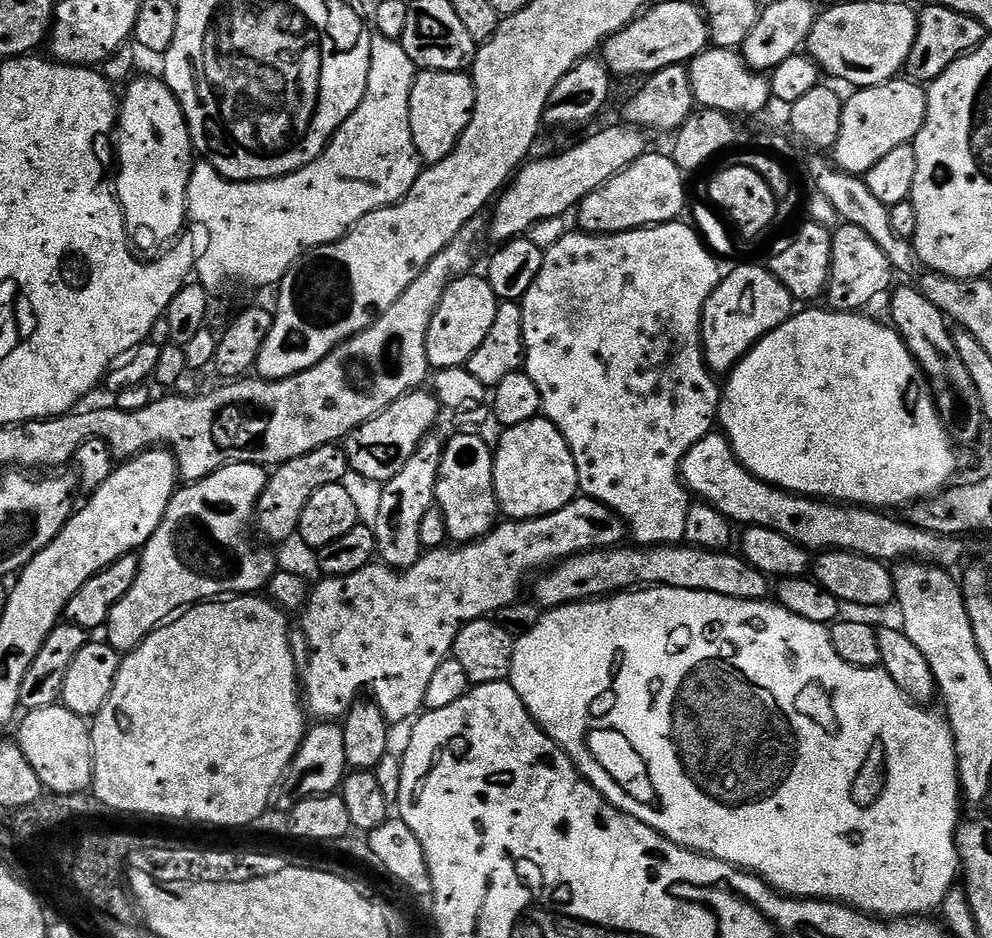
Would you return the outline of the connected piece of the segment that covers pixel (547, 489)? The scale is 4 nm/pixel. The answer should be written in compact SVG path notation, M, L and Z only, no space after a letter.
M543 415L536 416L530 422L522 422L513 428L503 429L499 433L500 445L495 445L492 469L494 470L494 490L496 502L501 513L505 512L508 520L533 520L539 516L550 514L554 510L562 510L571 500L575 500L580 492L578 470L574 466L574 458L566 438L551 420Z

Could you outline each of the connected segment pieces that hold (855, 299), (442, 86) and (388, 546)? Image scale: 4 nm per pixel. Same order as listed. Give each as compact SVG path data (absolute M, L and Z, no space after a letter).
M841 223L832 232L832 272L828 275L826 304L833 312L859 312L867 309L866 306L871 300L878 299L884 291L887 293L893 287L892 279L894 273L890 266L890 258L886 258L886 254L882 254L882 250L878 250L873 240L864 231L858 230L858 226Z
M417 71L416 81L410 90L410 134L414 138L416 154L425 165L442 162L456 148L470 118L474 114L474 82L467 71L463 72L425 72Z
M429 434L424 437L414 454L394 474L394 478L383 481L380 492L380 501L376 504L376 555L379 563L388 565L389 568L403 570L414 566L422 555L418 529L422 526L422 517L426 510L434 506L436 499L436 479L442 462L444 444L436 437Z

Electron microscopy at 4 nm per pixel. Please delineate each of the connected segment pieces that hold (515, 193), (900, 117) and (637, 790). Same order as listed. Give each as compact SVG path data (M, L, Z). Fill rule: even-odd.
M623 127L604 128L557 156L548 156L545 160L533 159L525 163L499 193L491 209L490 236L492 232L496 242L507 242L531 233L528 231L539 220L552 220L571 208L573 211L591 192L626 170L635 160L642 158L649 151L649 137L637 128Z
M897 78L887 80L885 84L853 91L851 94L852 97L844 100L842 126L830 149L830 156L837 168L852 176L863 177L870 166L886 158L890 150L903 144L911 144L915 140L926 118L928 93L923 84L907 78Z
M644 586L644 587L641 587L641 588L640 588L640 589L639 589L639 590L625 590L625 591L623 591L623 592L618 592L618 593L615 593L615 594L609 594L609 595L607 595L607 596L602 596L602 597L599 597L599 598L593 598L593 599L591 599L591 600L582 600L582 601L580 601L580 603L578 603L578 604L563 604L563 606L561 606L561 607L560 607L560 608L553 608L553 609L551 609L551 610L548 610L548 611L545 611L545 612L544 612L544 613L543 613L543 615L541 615L541 617L540 617L540 620L539 620L539 622L538 622L538 623L537 623L537 624L535 624L535 626L534 626L534 627L532 627L532 628L531 628L531 629L530 629L530 630L529 630L529 631L528 631L528 633L527 633L527 634L526 634L526 635L525 635L525 636L522 636L522 637L519 637L519 639L517 639L517 640L516 640L516 641L515 641L515 646L516 646L516 649L515 649L515 650L514 650L514 654L513 654L513 655L512 655L512 674L511 674L511 677L510 677L510 682L511 682L511 684L512 684L512 685L513 685L513 686L514 686L514 690L515 690L515 691L516 691L516 693L517 693L517 694L518 694L518 698L522 698L522 702L523 702L523 703L524 703L524 705L525 705L525 706L526 706L526 710L527 710L527 711L528 711L528 713L530 713L530 714L531 714L531 716L533 716L533 718L535 718L535 720L536 720L536 723L537 723L537 724L539 724L539 726L540 726L540 728L541 728L541 730L542 730L542 731L543 731L543 732L545 732L545 733L546 733L546 734L547 734L547 735L548 735L548 736L549 736L549 738L551 738L551 739L552 739L552 740L553 740L553 741L554 741L554 743L555 743L555 744L557 744L557 746L559 746L559 747L560 747L560 748L561 748L561 749L562 749L562 750L566 750L566 754L567 754L567 755L568 755L568 757L570 757L570 759L571 759L571 760L572 760L572 761L573 761L573 762L574 762L574 766L575 766L575 767L576 767L576 768L577 768L577 770L579 770L579 772L580 772L580 773L581 773L581 774L583 774L583 775L584 775L584 776L585 776L585 778L587 778L587 779L588 779L588 780L589 780L589 781L590 781L590 782L591 782L591 784L592 784L592 785L593 785L593 786L594 786L594 790L598 790L598 791L599 791L599 792L600 792L600 793L601 793L601 794L602 794L602 795L603 795L603 796L605 796L605 797L606 797L606 798L607 798L607 800L609 800L609 801L610 801L610 803L612 803L612 804L613 804L613 805L614 805L614 807L615 807L615 808L617 808L617 809L618 809L618 810L622 810L622 811L623 811L623 812L625 812L625 813L626 813L626 814L630 814L630 815L631 815L631 816L633 816L633 817L634 817L634 818L638 818L638 822L642 822L642 823L643 823L643 824L645 824L645 825L646 825L646 826L650 826L650 827L651 827L651 828L653 828L653 829L654 829L654 830L655 830L655 831L656 831L656 832L661 832L661 834L663 834L663 836L665 836L665 838L667 838L667 839L668 839L668 840L669 840L669 841L670 841L670 842L674 842L674 843L675 843L675 844L680 844L680 845L682 845L682 847L684 847L684 848L691 848L691 849L692 849L692 851L694 851L694 852L702 852L702 853L704 853L704 855L706 855L706 856L713 856L713 857L714 857L714 858L718 858L718 859L719 859L719 860L721 860L721 861L722 861L722 862L726 862L726 863L727 863L727 864L733 864L733 866L734 866L734 867L735 867L735 868L738 868L738 869L741 869L741 870L743 870L743 871L745 871L745 872L751 872L751 873L752 873L752 875L753 875L753 876L759 876L759 877L760 877L760 879L762 879L762 880L765 880L765 881L766 881L766 882L767 882L767 883L768 883L768 885L769 885L769 886L770 886L770 887L772 887L772 888L775 888L775 889L776 889L776 891L777 891L777 892L779 892L779 893L781 893L781 894L783 894L783 895L785 895L785 896L787 896L787 897L789 897L789 898L799 898L799 899L802 899L802 900L830 900L830 901L833 901L833 902L839 902L839 903L841 903L841 904L846 904L846 905L849 905L849 906L851 906L851 907L853 907L853 908L855 908L855 909L857 909L857 910L859 910L859 911L861 911L861 912L863 912L863 913L865 913L865 914L871 914L871 915L873 915L873 916L875 916L875 917L877 917L877 918L916 918L916 917L919 917L919 916L920 916L920 915L921 915L921 914L928 914L928 911L930 911L930 910L931 910L931 908L936 908L936 909L939 909L939 908L940 908L940 907L941 907L941 905L943 905L943 903L944 903L944 899L945 899L945 898L946 898L946 894L947 894L947 893L948 893L948 891L950 891L950 889L952 889L952 887L953 887L953 886L954 886L954 885L955 885L955 884L956 884L956 883L957 883L957 880L958 880L958 853L957 853L957 850L956 850L956 829L957 829L957 827L958 827L958 819L957 819L957 820L956 820L956 796L957 796L957 800L958 800L958 793L959 793L959 792L960 792L960 779L959 779L959 778L958 778L958 774L957 774L957 773L956 773L956 747L955 747L955 746L954 746L954 738L953 738L953 737L952 737L952 730L951 730L951 728L949 728L949 727L948 727L948 721L947 721L947 719L945 719L945 717L944 717L944 716L943 716L943 715L941 715L941 713L940 713L940 716L939 716L939 714L938 714L938 713L936 713L936 712L927 712L927 710L926 710L926 709L924 709L924 708L927 708L927 707L924 707L924 706L921 706L921 705L920 705L920 704L919 704L919 703L917 703L917 701L915 701L915 700L912 700L912 699L910 699L910 698L909 698L909 696L908 696L908 695L907 695L907 694L906 694L906 693L905 693L905 692L903 692L903 691L902 691L902 690L898 690L898 682L894 682L894 678L890 678L890 674L889 674L889 673L888 673L888 672L885 672L885 671L884 671L884 669L883 669L883 668L881 668L881 667L879 667L879 666L877 666L877 667L874 667L874 668L859 668L859 667L858 667L858 666L856 666L856 665L851 665L851 664L850 664L850 662L846 662L846 661L845 661L845 660L844 660L844 659L843 659L843 658L841 658L841 657L840 657L840 656L839 656L839 654L838 654L838 650L836 650L836 649L835 649L835 646L834 646L834 642L833 642L833 641L832 641L832 635L833 635L833 633L832 633L832 632L831 632L831 631L829 631L829 629L828 629L828 628L827 628L827 627L825 627L825 625L822 625L822 624L815 624L815 623L814 623L814 622L810 622L810 621L807 621L807 620L806 620L806 618L804 618L804 617L799 617L799 616L798 616L798 614L794 614L794 613L791 613L791 612L790 612L790 610L788 610L788 609L786 609L786 608L783 608L783 607L781 607L781 606L780 606L780 604L778 604L778 603L776 603L776 602L771 602L771 604L768 604L768 603L769 603L769 602L765 602L765 601L764 601L764 600L739 600L739 599L738 599L738 598L736 598L736 597L724 597L724 596L723 596L723 595L722 595L722 594L718 594L718 593L708 593L708 592L699 592L699 591L698 591L698 590L692 590L692 589L676 589L676 588L667 588L667 587L661 587L661 586ZM811 684L821 684L821 686L822 686L822 687L824 687L824 688L825 688L825 690L826 690L826 691L828 691L828 692L832 692L832 716L833 716L833 718L834 718L834 719L836 719L836 720L840 720L840 752L839 752L839 750L838 750L838 740L837 740L837 738L836 738L836 737L834 737L834 736L831 736L831 734L830 734L830 733L828 733L828 732L824 732L824 728L823 728L823 726L822 726L822 725L820 725L820 724L815 724L815 722L814 722L814 721L812 721L812 720L811 720L811 718L810 718L810 717L808 717L808 716L803 716L803 714L802 714L802 713L800 713L800 708L799 708L799 706L798 706L798 705L796 705L796 692L804 692L804 691L806 691L806 690L807 690L807 688L808 688L808 687L810 687L810 686L811 686Z

